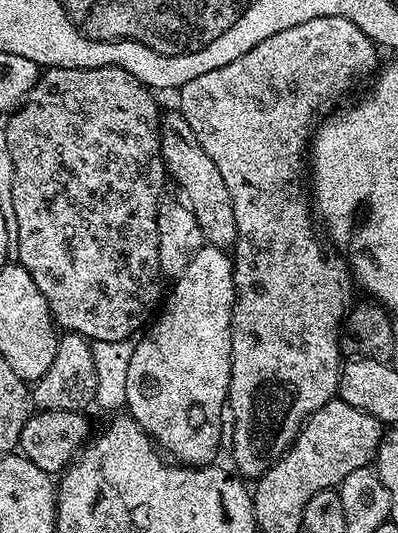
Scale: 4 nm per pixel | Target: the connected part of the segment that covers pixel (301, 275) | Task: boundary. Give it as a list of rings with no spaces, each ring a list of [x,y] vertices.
[[[341,16],[310,18],[310,22],[298,22],[298,26],[290,26],[290,30],[278,30],[270,34],[266,42],[258,42],[258,46],[254,46],[254,50],[246,50],[242,58],[234,58],[234,62],[226,62],[226,66],[218,66],[218,70],[206,70],[206,74],[198,74],[198,78],[190,78],[190,82],[186,82],[178,90],[178,96],[180,96],[178,111],[186,118],[190,130],[194,130],[194,138],[198,138],[210,162],[218,166],[218,174],[222,174],[222,182],[226,182],[226,190],[230,190],[230,202],[234,202],[236,243],[232,256],[232,277],[236,287],[236,301],[232,307],[232,329],[230,330],[232,361],[230,362],[230,386],[226,408],[230,413],[230,420],[232,416],[232,460],[236,463],[235,471],[244,478],[249,478],[248,476],[259,478],[263,472],[270,470],[274,462],[282,459],[286,449],[300,433],[302,425],[322,406],[326,406],[326,402],[333,400],[340,390],[342,367],[340,333],[346,309],[353,303],[354,277],[347,259],[343,255],[335,256],[334,253],[327,252],[316,237],[314,208],[310,203],[309,189],[306,187],[306,153],[309,151],[310,141],[318,121],[327,117],[341,103],[339,100],[359,80],[366,79],[367,81],[377,71],[376,52],[378,53],[377,45],[373,44],[371,38],[358,26],[354,26],[354,22]]]

